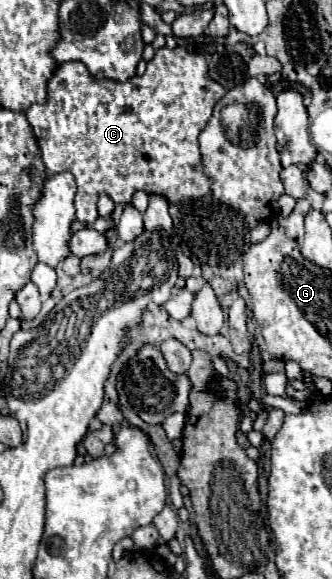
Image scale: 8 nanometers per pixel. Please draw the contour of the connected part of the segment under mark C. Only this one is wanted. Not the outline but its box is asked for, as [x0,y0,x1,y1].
[27,47,227,223]

